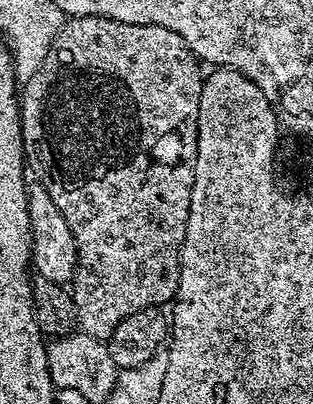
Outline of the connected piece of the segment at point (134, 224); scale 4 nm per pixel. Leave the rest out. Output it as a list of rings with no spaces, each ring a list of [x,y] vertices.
[[[75,16],[62,23],[39,66],[28,73],[25,89],[20,89],[21,145],[25,162],[28,171],[37,175],[34,176],[36,183],[42,184],[47,194],[51,194],[51,202],[59,206],[59,214],[63,214],[63,218],[67,218],[67,226],[71,226],[73,245],[77,247],[77,268],[71,281],[75,324],[80,331],[96,340],[108,341],[115,326],[139,310],[168,305],[177,291],[177,263],[181,257],[181,240],[185,236],[193,185],[193,159],[197,153],[197,103],[203,83],[200,67],[202,65],[195,59],[187,42],[183,42],[175,30],[154,24],[119,22],[103,16]]]

